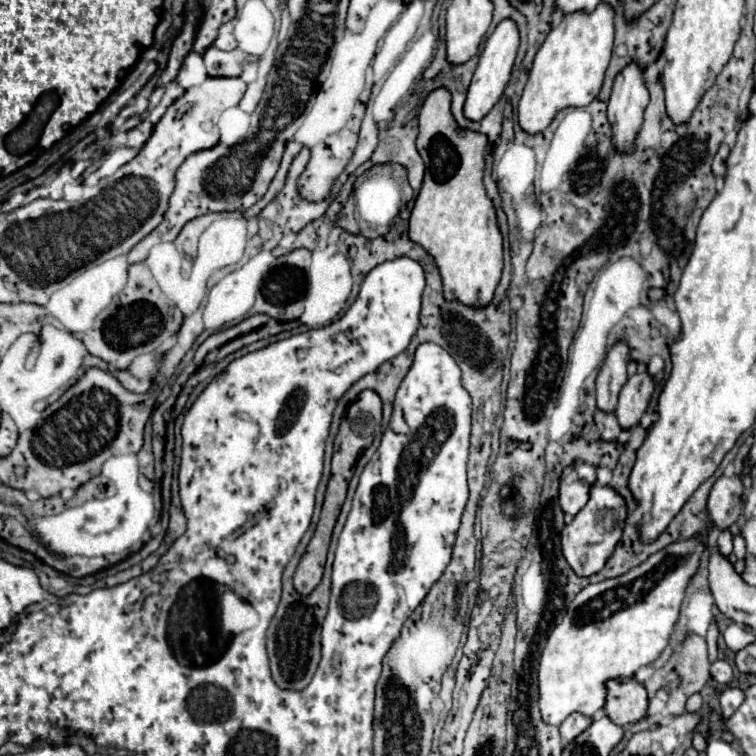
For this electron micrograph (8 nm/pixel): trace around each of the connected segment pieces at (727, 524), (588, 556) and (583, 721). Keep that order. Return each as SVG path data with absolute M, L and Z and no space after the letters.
M722 475L716 479L716 483L710 489L708 505L706 505L706 511L714 529L720 529L720 531L730 529L738 521L744 507L742 493L744 493L744 485L740 477L730 479Z
M592 487L588 503L580 509L580 513L562 529L562 553L578 577L596 575L606 561L610 559L616 543L622 537L626 519L626 503L624 499L610 487Z
M572 713L572 715L568 715L568 717L562 721L562 725L560 725L562 741L564 741L564 743L574 741L590 723L592 723L592 717L584 717L582 713Z

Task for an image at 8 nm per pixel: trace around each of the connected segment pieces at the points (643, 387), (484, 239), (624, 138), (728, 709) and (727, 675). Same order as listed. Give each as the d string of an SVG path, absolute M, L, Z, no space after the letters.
M640 371L626 381L626 385L620 391L618 407L614 411L622 429L630 429L638 425L640 417L648 407L652 391L654 391L654 383L646 371Z
M432 91L420 109L418 153L424 159L426 173L416 197L408 235L434 257L444 283L444 299L460 301L476 309L490 305L502 273L502 235L496 213L482 185L484 149L488 137L460 129L450 113L450 91Z
M630 63L614 81L608 103L608 121L612 127L612 141L618 153L634 151L634 141L644 123L644 109L648 105L648 89L642 79L642 69Z
M726 689L720 695L720 707L722 707L722 717L728 719L732 717L732 713L742 705L744 701L744 691L740 689Z
M718 659L716 663L712 663L710 673L712 673L712 679L714 679L716 683L728 685L728 683L732 681L732 667L730 667L728 661L724 661L724 659Z

